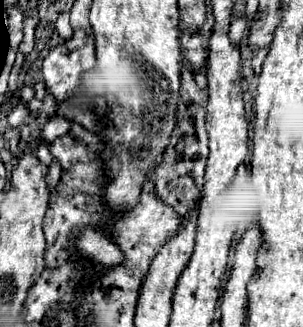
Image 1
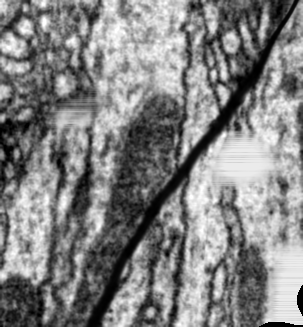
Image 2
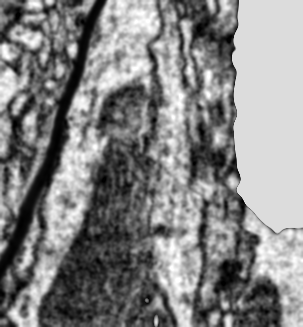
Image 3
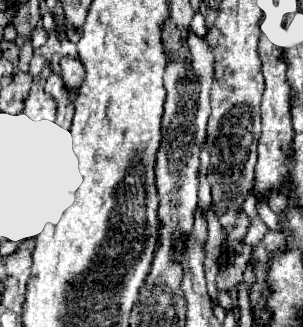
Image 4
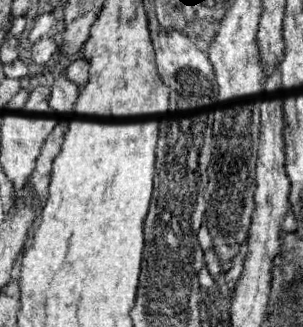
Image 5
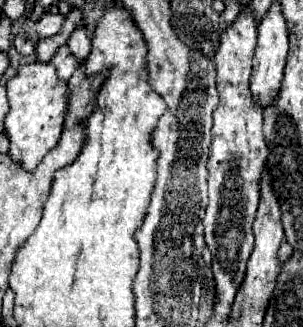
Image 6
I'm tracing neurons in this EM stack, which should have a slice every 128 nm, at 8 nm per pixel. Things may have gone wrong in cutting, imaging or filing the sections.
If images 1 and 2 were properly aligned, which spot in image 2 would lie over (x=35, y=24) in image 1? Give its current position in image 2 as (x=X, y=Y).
(x=35, y=37)

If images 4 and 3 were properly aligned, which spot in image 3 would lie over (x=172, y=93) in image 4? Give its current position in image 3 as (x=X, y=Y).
(x=153, y=83)

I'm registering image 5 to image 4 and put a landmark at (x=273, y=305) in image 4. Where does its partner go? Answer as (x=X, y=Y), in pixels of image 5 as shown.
(x=271, y=292)

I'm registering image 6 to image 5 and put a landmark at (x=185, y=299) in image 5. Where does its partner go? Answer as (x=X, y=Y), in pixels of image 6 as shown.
(x=183, y=305)

